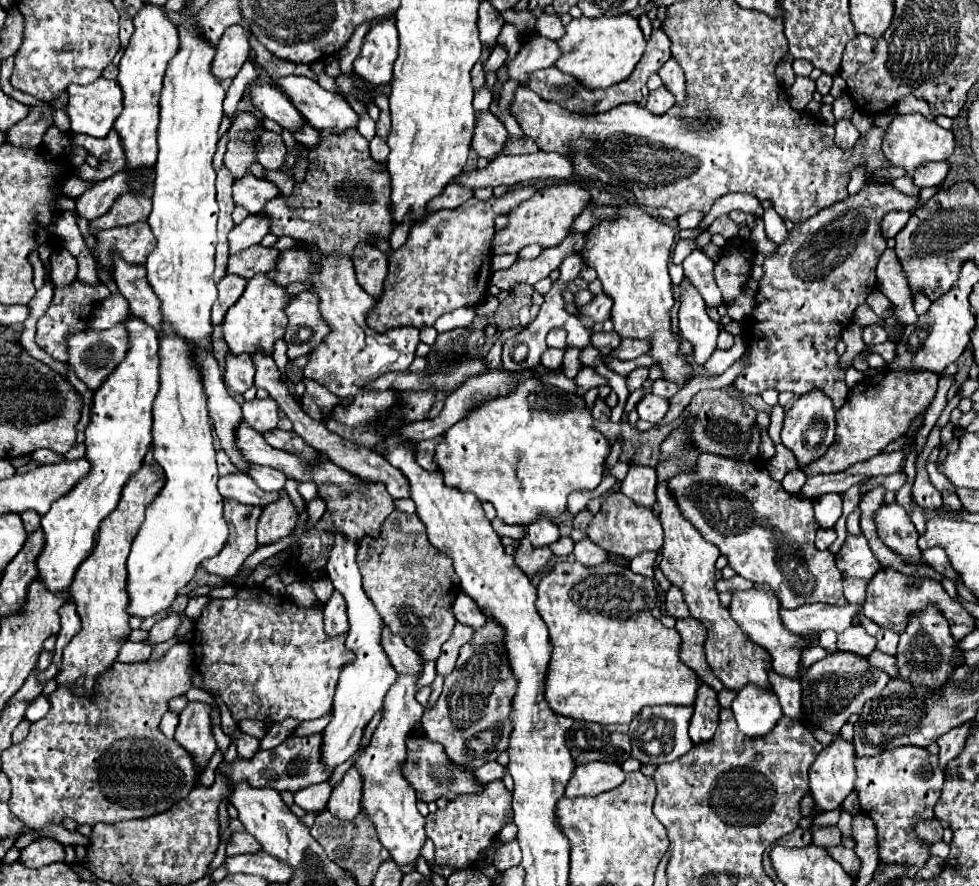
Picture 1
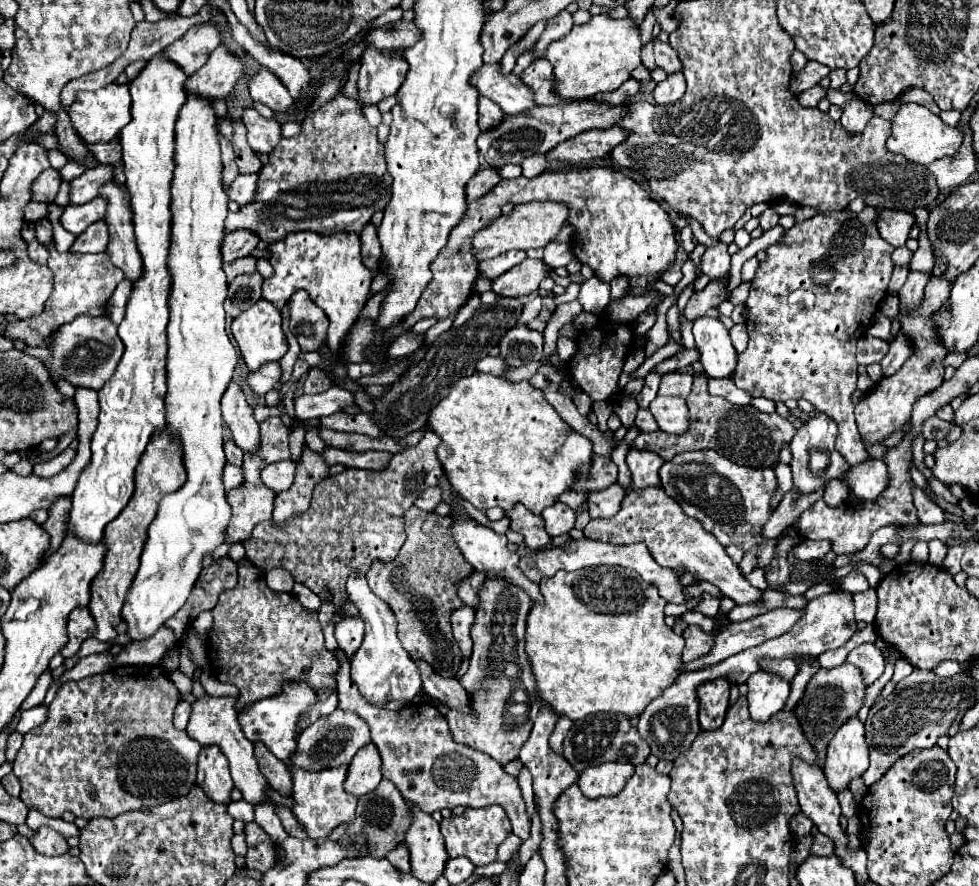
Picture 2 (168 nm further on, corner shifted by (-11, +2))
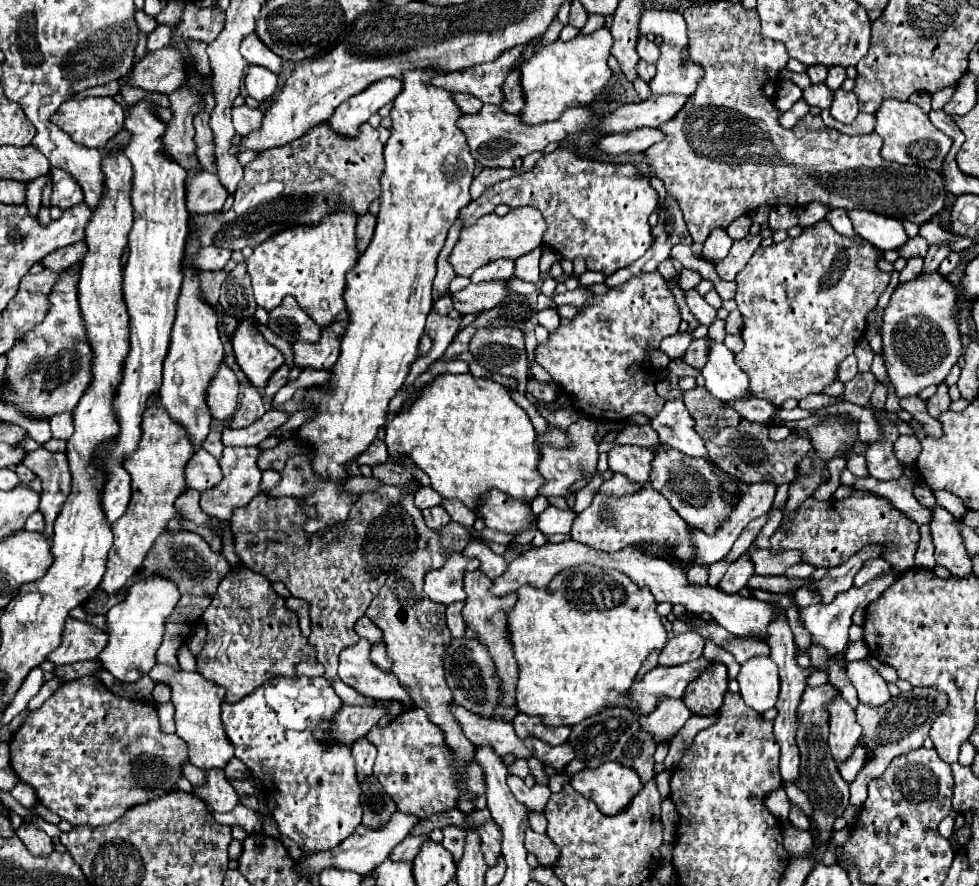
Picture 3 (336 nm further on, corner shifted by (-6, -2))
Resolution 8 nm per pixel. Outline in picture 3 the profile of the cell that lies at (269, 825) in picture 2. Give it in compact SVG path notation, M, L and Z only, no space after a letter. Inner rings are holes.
M235 757L227 763L224 772L228 779L244 780L251 776L250 770Z

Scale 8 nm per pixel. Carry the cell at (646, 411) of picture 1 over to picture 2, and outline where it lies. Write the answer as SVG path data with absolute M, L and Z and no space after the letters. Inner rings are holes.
M655 397L651 413L661 431L669 435L683 435L689 431L689 409L681 397Z

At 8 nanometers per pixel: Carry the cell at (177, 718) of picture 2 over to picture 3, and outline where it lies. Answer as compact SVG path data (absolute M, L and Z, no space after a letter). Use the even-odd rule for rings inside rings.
M162 703L156 709L158 709L162 731L164 733L174 733L176 731L176 723L174 723L174 707L172 707L172 703Z

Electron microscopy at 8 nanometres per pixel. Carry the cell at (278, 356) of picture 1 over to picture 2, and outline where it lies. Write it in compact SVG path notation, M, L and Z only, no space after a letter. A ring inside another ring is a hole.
M319 428L309 429L305 434L305 442L311 450L317 453L322 453L325 449L325 444L319 437Z

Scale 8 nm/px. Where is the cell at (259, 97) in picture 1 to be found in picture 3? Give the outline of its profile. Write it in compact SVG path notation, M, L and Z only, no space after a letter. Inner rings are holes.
M248 65L246 67L246 77L244 77L244 85L250 97L254 97L258 103L266 101L268 97L272 97L276 93L278 87L278 77L268 71L266 67L256 67L256 65Z

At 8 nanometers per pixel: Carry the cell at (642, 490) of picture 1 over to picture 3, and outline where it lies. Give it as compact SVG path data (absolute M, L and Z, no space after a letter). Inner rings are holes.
M618 445L608 453L608 465L612 471L626 475L632 483L648 485L648 471L652 469L654 451L634 445Z

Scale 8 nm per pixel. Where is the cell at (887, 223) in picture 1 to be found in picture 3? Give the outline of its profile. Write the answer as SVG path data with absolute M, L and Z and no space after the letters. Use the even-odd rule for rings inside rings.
M852 209L848 213L854 223L856 235L870 241L872 245L876 245L882 251L900 249L908 241L904 225L898 219L878 215L872 211L864 211L864 209Z

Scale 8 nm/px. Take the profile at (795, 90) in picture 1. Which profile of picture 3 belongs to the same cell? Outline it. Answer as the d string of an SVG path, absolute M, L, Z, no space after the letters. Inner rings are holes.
M800 99L800 101L796 101L788 111L782 113L780 125L782 125L782 127L794 127L808 111L810 111L810 105L808 105L804 99Z

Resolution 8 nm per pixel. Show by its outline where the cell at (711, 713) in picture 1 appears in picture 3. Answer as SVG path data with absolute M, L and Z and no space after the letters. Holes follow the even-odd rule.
M714 663L714 667L708 667L708 671L704 671L686 687L682 701L694 715L710 717L722 707L726 691L728 691L726 667L722 663Z

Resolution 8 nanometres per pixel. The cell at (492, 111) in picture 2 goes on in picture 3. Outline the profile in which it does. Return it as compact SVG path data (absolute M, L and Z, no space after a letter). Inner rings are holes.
M454 93L454 99L456 99L456 105L460 107L460 111L468 113L468 115L476 115L482 107L480 99L476 99L472 95L466 95L466 93Z

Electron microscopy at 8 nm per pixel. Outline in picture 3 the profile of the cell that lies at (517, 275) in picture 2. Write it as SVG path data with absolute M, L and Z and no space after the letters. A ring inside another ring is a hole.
M486 281L486 283L470 283L466 289L452 295L454 309L460 315L480 313L496 307L510 293L508 281Z

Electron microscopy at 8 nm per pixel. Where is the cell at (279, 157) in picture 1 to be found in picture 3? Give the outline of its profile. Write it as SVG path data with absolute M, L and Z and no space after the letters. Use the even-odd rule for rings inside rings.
M246 105L232 109L232 123L234 123L234 129L240 137L256 131L262 123L262 117L264 115L262 115L260 109L250 109Z

